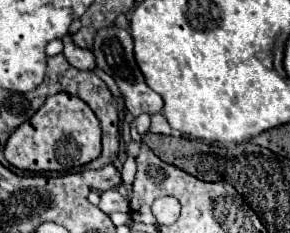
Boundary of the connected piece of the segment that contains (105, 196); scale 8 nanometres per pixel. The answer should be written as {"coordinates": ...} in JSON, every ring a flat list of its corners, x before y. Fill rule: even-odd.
{"coordinates":[[109,189,101,193,101,201,99,201,99,209,107,215,115,213,115,211,129,211,129,201,127,197,123,197,119,191]]}

